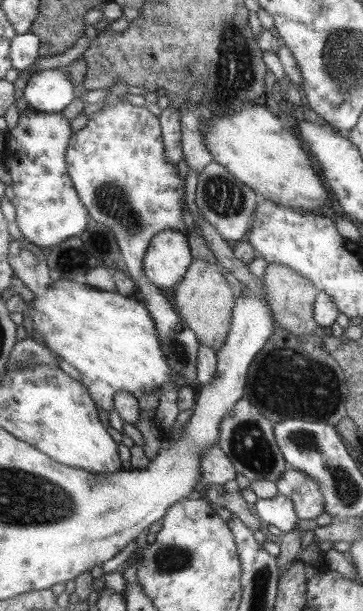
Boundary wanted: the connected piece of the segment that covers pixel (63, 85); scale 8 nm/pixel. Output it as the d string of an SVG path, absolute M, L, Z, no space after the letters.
M59 66L33 73L24 90L24 97L29 109L61 114L74 101L77 89L65 68Z

